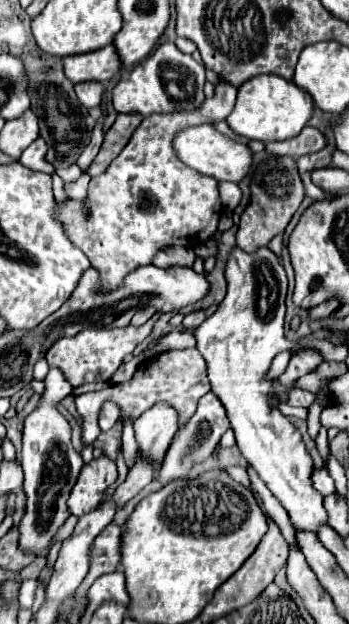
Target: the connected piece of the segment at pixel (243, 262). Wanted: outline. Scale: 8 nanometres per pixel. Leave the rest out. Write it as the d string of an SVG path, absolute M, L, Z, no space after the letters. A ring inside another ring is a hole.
M234 247L228 255L225 278L227 292L224 301L196 331L192 331L196 337L196 349L208 363L208 379L226 407L242 455L288 511L294 527L316 531L326 523L326 511L322 495L310 483L312 459L304 447L300 431L276 411L272 383L264 379L272 359L288 349L288 341L282 333L284 299L288 289L282 259L268 247L258 247L256 253L246 253L240 247Z

